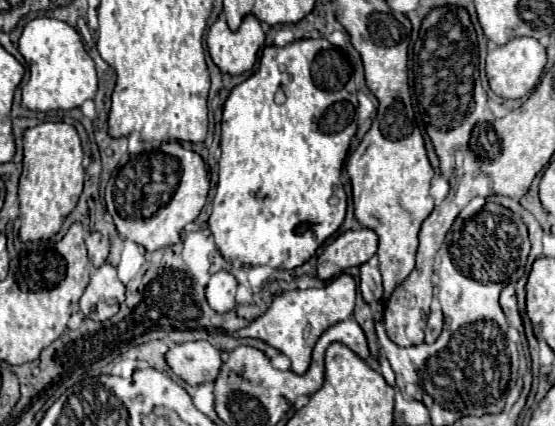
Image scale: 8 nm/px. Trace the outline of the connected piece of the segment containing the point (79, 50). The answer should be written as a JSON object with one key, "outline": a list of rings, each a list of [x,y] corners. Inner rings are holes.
{"outline":[[[35,18],[31,20],[21,38],[19,52],[29,68],[29,80],[23,84],[23,108],[27,110],[71,110],[79,108],[97,92],[95,62],[85,52],[81,36],[63,20]]]}

